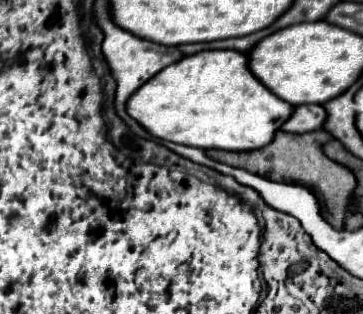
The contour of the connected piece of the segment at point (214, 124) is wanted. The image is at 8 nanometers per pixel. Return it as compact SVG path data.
M201 51L183 57L149 79L129 99L127 113L153 137L199 149L263 149L275 139L283 119L291 115L291 103L273 95L251 73L249 61L239 51Z

